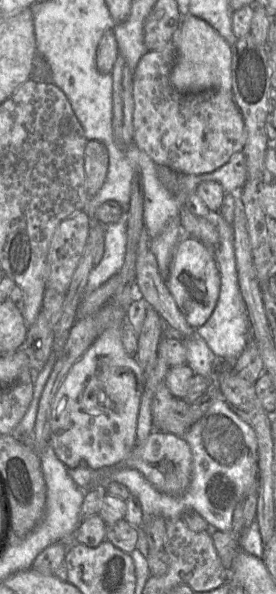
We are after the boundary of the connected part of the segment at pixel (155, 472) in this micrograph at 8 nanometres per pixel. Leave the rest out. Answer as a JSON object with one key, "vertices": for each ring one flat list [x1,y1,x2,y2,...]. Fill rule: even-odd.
{"vertices":[[154,429,145,441,136,444,126,458,115,466,118,467,136,469,159,491,181,495,191,481,192,453,183,437]]}

